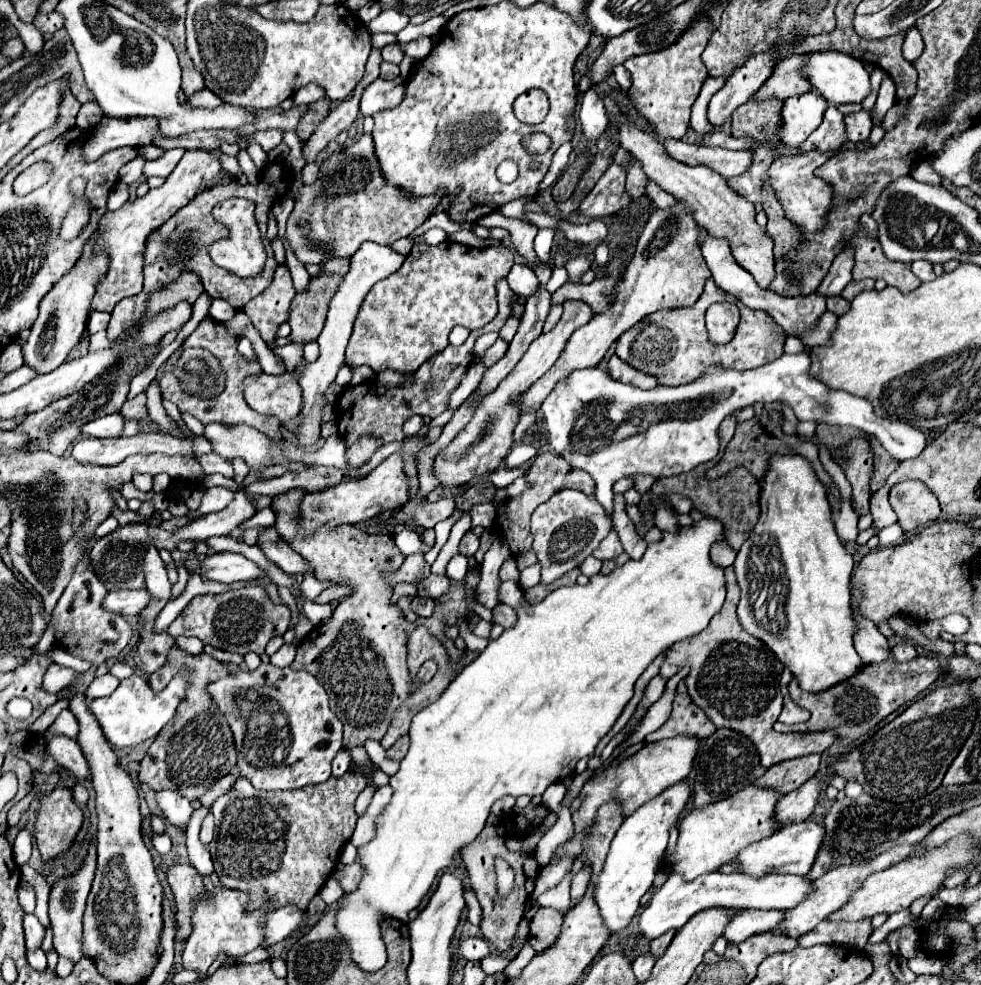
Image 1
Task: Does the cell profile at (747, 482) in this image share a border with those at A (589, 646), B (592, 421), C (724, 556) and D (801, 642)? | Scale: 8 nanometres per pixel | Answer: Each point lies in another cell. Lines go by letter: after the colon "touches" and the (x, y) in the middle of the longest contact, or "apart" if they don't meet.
A: touches (720, 522)
B: touches (680, 473)
C: touches (729, 544)
D: touches (757, 520)

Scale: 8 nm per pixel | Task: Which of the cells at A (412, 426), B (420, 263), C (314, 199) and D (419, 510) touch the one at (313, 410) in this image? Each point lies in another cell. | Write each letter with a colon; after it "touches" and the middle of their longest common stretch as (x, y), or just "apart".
A: apart
B: touches (361, 304)
C: touches (371, 241)
D: apart

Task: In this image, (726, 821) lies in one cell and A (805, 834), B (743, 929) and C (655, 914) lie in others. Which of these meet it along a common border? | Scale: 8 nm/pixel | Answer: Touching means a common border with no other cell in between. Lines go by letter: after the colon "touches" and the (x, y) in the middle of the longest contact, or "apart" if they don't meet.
A: touches (752, 843)
B: apart
C: touches (692, 879)

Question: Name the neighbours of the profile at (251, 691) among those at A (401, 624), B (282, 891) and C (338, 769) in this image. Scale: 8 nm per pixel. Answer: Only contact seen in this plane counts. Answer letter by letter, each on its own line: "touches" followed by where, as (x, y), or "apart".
A: touches (327, 697)
B: touches (280, 790)
C: touches (332, 759)

